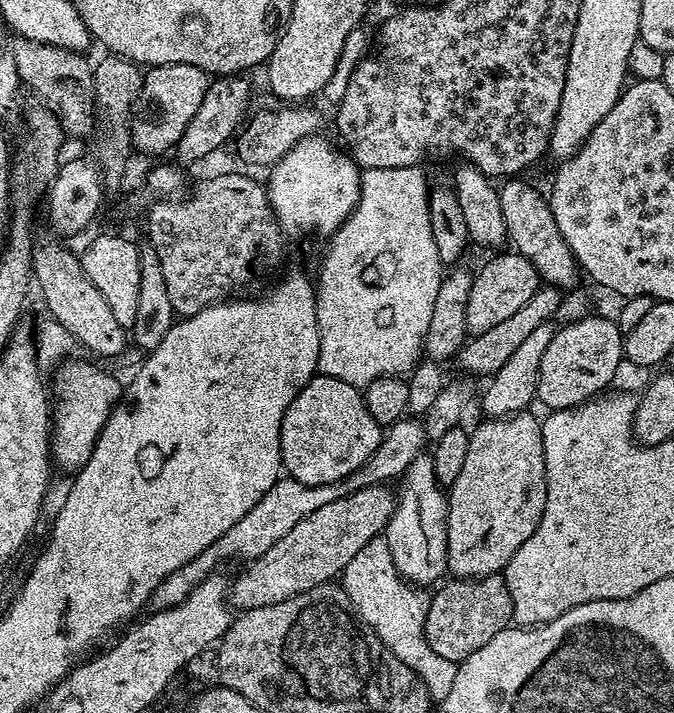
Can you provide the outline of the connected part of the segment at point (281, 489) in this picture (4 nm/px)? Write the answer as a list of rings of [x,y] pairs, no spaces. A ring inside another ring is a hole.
[[[456,380],[453,384],[452,381],[445,383],[438,394],[438,398],[434,398],[434,406],[430,406],[427,412],[423,413],[424,428],[416,421],[419,420],[416,418],[401,418],[387,425],[386,431],[380,437],[378,450],[374,450],[374,454],[367,462],[356,472],[351,472],[346,478],[322,486],[306,486],[302,482],[291,478],[277,480],[274,486],[270,486],[270,490],[266,490],[262,494],[262,498],[249,512],[242,518],[238,518],[238,522],[234,522],[234,526],[230,526],[204,552],[198,554],[190,562],[186,562],[178,570],[170,573],[152,593],[151,603],[153,605],[156,603],[155,607],[162,609],[182,602],[206,577],[213,575],[219,569],[216,567],[223,560],[254,561],[262,554],[266,554],[266,550],[270,550],[270,546],[274,546],[274,542],[278,542],[278,538],[283,538],[289,530],[294,530],[294,526],[298,522],[302,522],[302,518],[306,518],[306,514],[314,514],[314,510],[326,506],[326,502],[334,502],[338,498],[349,496],[358,490],[369,488],[375,484],[387,485],[389,482],[403,476],[410,466],[410,462],[416,456],[421,455],[421,452],[425,449],[423,448],[424,432],[429,436],[429,441],[435,442],[438,438],[442,438],[442,434],[461,423],[460,411],[463,410],[464,403],[472,396],[472,388],[467,384],[469,381],[464,380]]]

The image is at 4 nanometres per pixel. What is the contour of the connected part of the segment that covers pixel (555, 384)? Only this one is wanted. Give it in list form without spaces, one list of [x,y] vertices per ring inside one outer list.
[[[586,314],[573,324],[557,327],[550,338],[550,346],[546,346],[546,354],[542,354],[540,377],[536,383],[536,400],[545,404],[545,409],[577,408],[605,391],[604,388],[616,376],[620,364],[624,360],[624,336],[621,335],[615,319],[607,320],[604,316]]]

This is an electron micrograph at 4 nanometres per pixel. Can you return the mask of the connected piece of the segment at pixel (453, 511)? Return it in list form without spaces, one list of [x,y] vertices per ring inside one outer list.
[[[525,410],[515,416],[497,416],[481,419],[476,429],[471,429],[466,450],[466,462],[458,478],[447,489],[448,529],[446,550],[447,571],[462,580],[478,580],[481,576],[503,573],[504,567],[514,558],[518,546],[534,534],[546,506],[546,454],[542,450],[541,421]]]

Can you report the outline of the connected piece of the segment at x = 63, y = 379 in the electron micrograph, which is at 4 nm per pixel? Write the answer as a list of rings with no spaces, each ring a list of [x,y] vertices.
[[[68,358],[55,369],[56,377],[50,382],[50,396],[54,401],[54,427],[50,432],[50,460],[64,472],[75,474],[90,458],[98,442],[108,415],[122,396],[119,384],[108,372],[87,364],[84,360]]]

